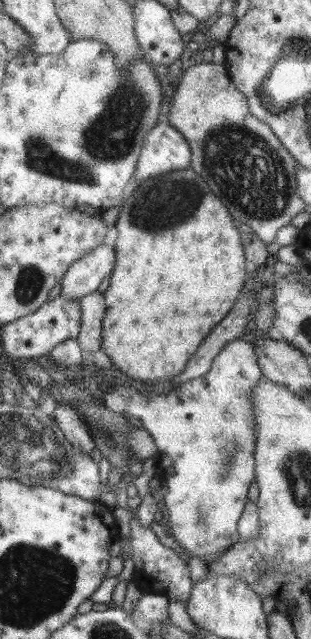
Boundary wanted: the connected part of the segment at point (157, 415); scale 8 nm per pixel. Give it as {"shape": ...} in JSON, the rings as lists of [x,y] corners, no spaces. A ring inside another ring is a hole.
{"shape":[[[237,338],[223,345],[208,373],[185,381],[168,394],[148,397],[118,386],[103,395],[107,408],[137,417],[152,437],[158,451],[156,476],[162,482],[162,500],[169,515],[164,531],[181,549],[203,562],[239,540],[236,525],[254,478],[251,389],[261,379],[252,344]]]}

